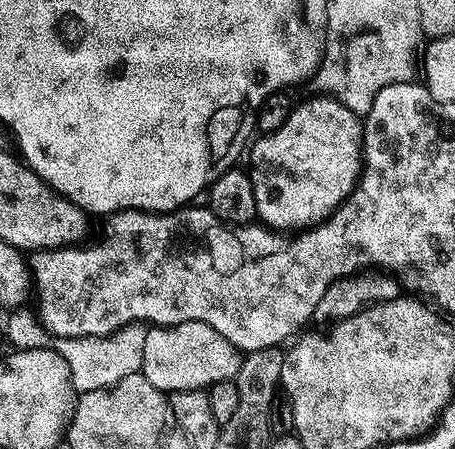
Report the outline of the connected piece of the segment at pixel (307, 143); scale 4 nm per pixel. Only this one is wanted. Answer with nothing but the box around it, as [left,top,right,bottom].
[247,95,364,230]

